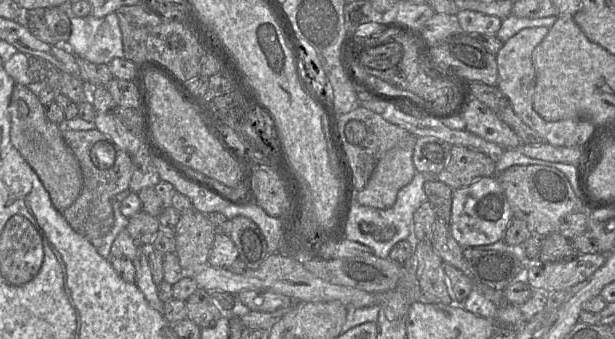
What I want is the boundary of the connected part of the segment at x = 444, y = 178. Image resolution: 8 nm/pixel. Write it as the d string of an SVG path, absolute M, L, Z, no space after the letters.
M454 145L448 164L435 177L456 190L482 177L496 175L496 163L490 157L468 147Z

